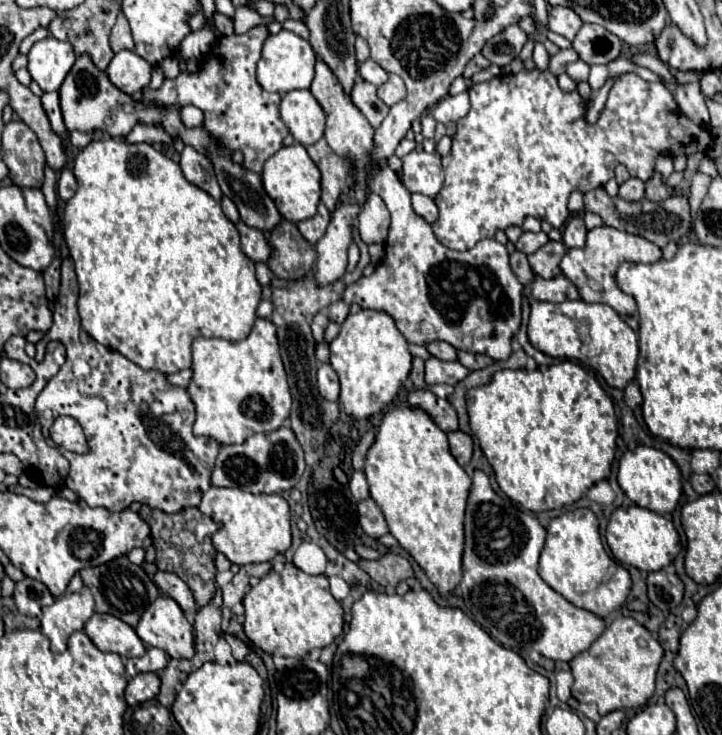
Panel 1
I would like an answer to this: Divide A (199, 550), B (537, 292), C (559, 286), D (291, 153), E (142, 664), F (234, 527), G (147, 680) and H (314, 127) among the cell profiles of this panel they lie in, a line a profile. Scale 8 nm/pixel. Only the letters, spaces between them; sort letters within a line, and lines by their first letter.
A
B C
D
E
F
G
H

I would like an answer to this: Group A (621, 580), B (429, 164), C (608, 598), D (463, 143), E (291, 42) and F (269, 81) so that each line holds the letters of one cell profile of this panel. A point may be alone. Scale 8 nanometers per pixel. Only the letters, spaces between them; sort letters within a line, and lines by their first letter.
A C
B
D
E F

